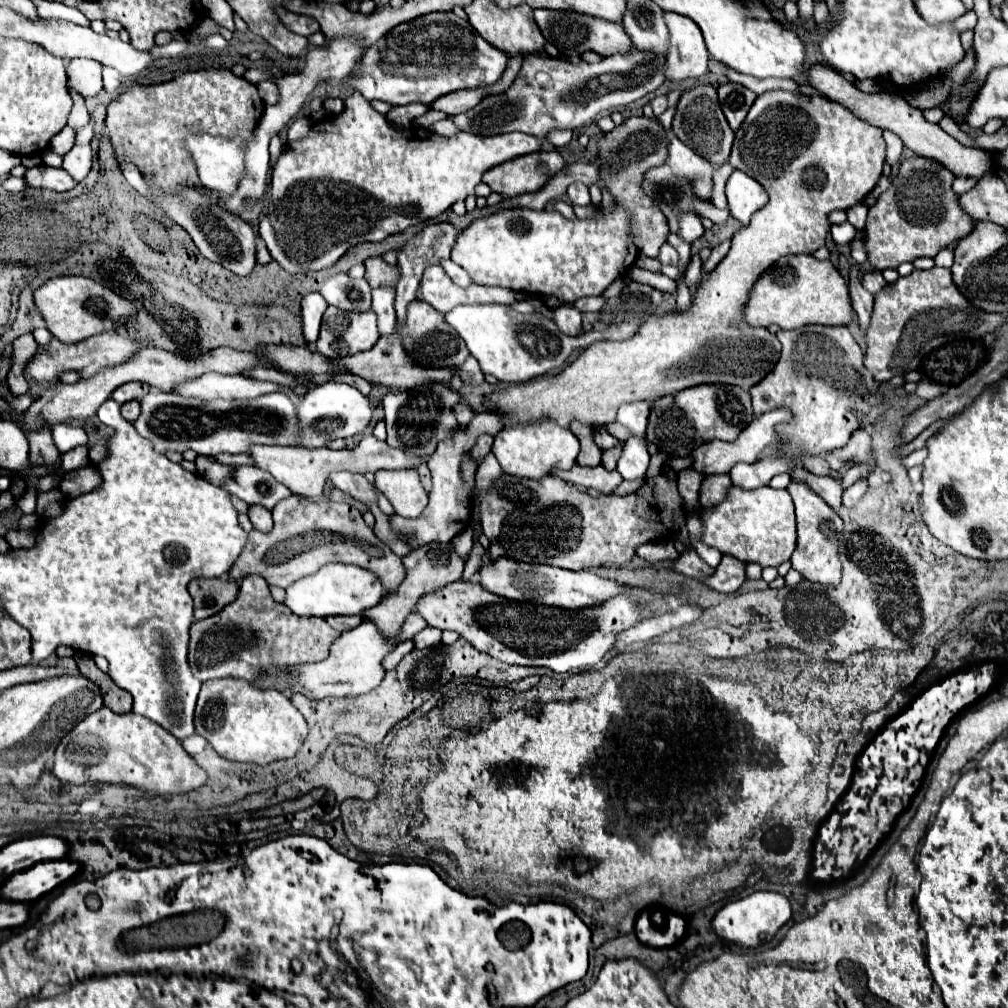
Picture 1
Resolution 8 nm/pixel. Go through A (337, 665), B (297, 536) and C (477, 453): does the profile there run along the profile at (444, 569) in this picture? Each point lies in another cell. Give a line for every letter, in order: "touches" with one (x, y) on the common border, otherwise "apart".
A: touches (382, 631)
B: touches (403, 577)
C: apart

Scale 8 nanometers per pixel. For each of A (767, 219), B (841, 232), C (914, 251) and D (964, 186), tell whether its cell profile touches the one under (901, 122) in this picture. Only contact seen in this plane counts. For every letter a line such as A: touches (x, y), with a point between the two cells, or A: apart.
A: touches (854, 113)
B: apart
C: touches (937, 160)
D: touches (967, 176)

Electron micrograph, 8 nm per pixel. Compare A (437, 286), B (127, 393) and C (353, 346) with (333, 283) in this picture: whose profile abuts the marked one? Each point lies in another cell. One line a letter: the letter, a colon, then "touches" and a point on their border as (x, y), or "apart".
A: apart
B: apart
C: touches (348, 311)

